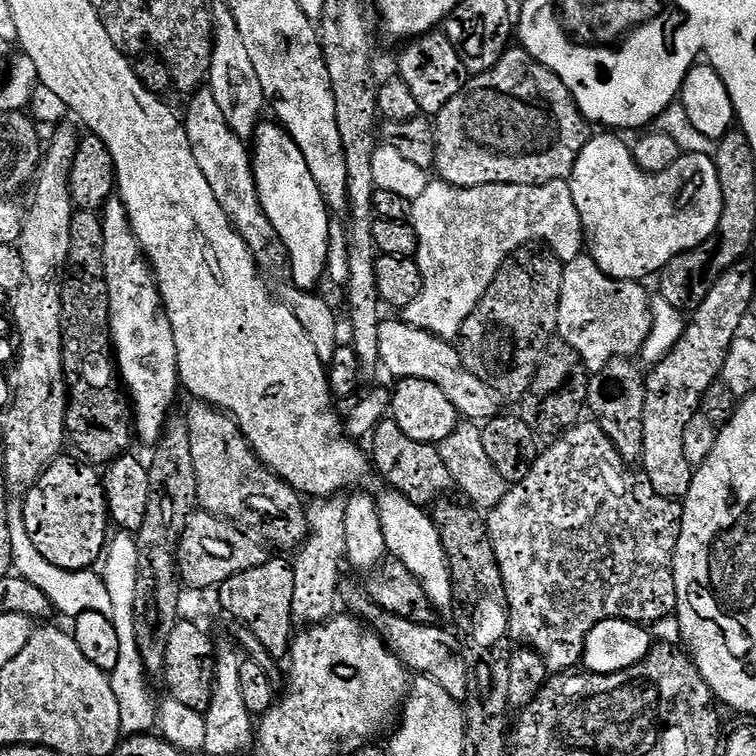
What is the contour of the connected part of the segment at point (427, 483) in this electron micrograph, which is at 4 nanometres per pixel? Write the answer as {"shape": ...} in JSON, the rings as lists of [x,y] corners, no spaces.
{"shape":[[[391,418],[381,420],[373,429],[370,436],[370,441],[371,440],[372,456],[370,452],[370,460],[373,467],[377,468],[379,474],[389,483],[388,486],[393,491],[406,496],[414,505],[423,508],[429,507],[428,504],[432,503],[436,498],[455,489],[453,476],[450,474],[449,470],[446,469],[446,464],[442,462],[439,449],[435,445],[416,443],[408,438],[406,434],[402,432],[396,420]]]}

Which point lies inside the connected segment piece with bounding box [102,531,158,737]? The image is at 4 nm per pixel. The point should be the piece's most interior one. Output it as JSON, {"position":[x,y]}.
{"position":[138,715]}

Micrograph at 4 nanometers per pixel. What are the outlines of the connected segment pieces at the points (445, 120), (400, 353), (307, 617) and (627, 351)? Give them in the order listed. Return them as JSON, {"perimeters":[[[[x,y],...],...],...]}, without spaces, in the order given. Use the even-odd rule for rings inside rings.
{"perimeters":[[[[519,46],[509,47],[508,51],[504,53],[504,57],[489,72],[473,75],[465,88],[456,97],[450,98],[443,110],[434,116],[434,122],[436,122],[436,124],[434,123],[434,172],[440,175],[437,177],[443,183],[453,184],[455,188],[477,188],[491,184],[548,184],[551,180],[567,180],[574,170],[574,162],[578,158],[578,154],[582,154],[586,142],[590,139],[590,125],[578,110],[568,87],[548,68],[537,64]]],[[[385,319],[378,330],[380,364],[390,375],[400,380],[425,380],[434,382],[450,398],[461,417],[472,422],[487,422],[497,415],[498,397],[488,385],[483,384],[462,362],[459,351],[449,341],[433,336],[422,328],[413,328],[402,319]]],[[[340,494],[332,497],[317,497],[306,508],[308,535],[302,542],[293,559],[294,600],[291,603],[291,617],[301,625],[311,626],[324,623],[334,613],[338,596],[340,564],[343,565],[346,554],[345,516],[347,499]]],[[[582,254],[563,265],[564,277],[560,280],[558,291],[558,326],[555,331],[563,343],[578,350],[590,373],[600,370],[611,359],[635,357],[647,341],[652,326],[652,313],[649,311],[650,296],[644,293],[645,285],[640,282],[625,282],[607,276],[601,268],[594,267],[592,257]]]]}

